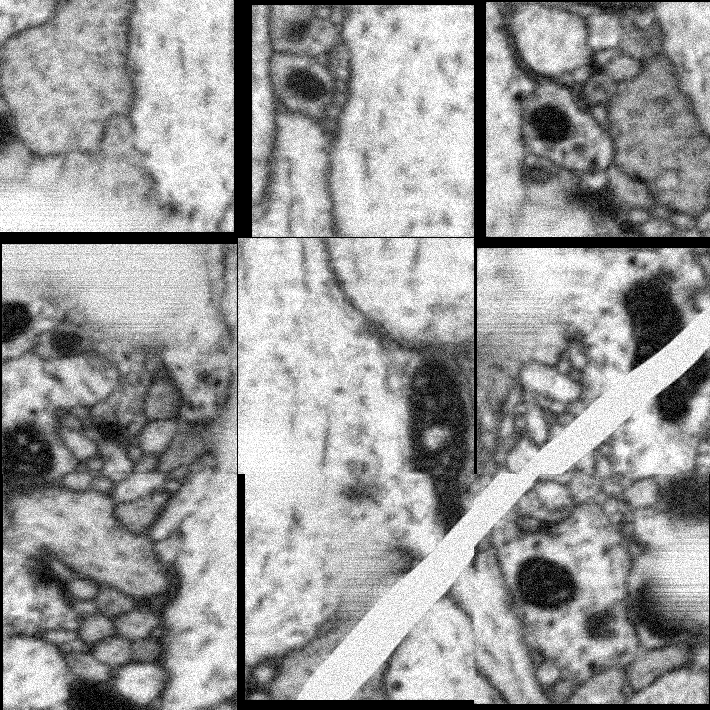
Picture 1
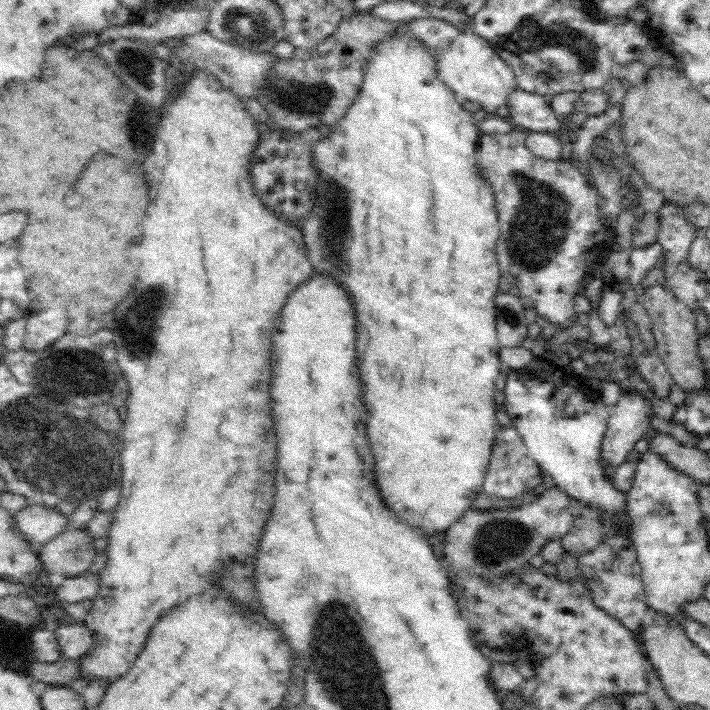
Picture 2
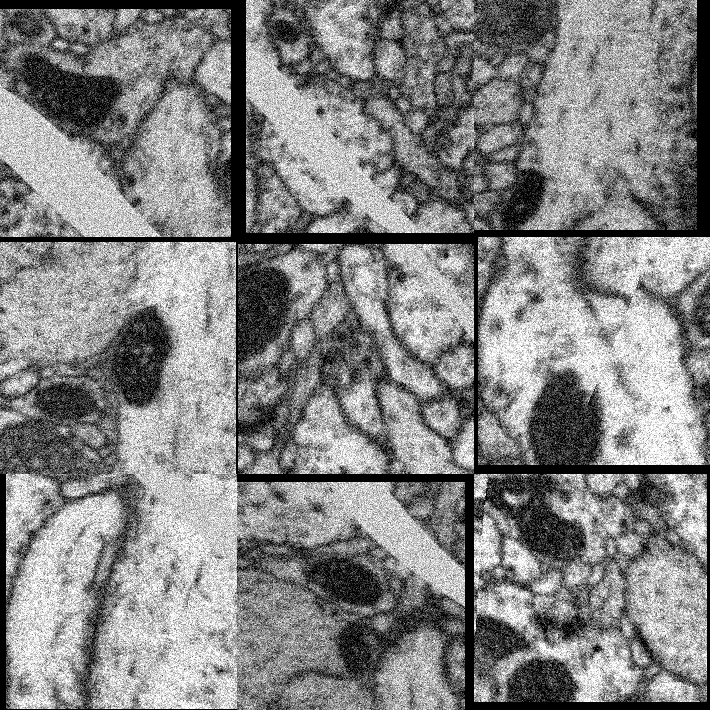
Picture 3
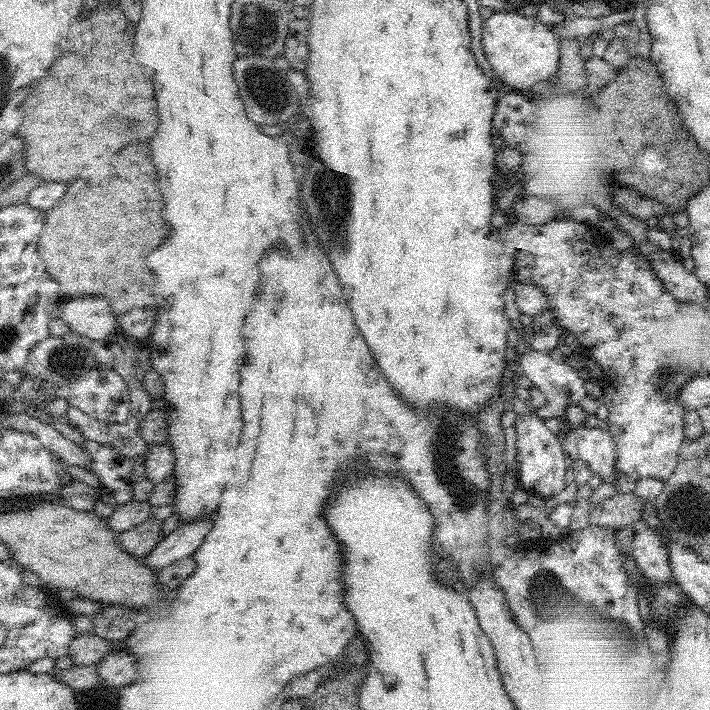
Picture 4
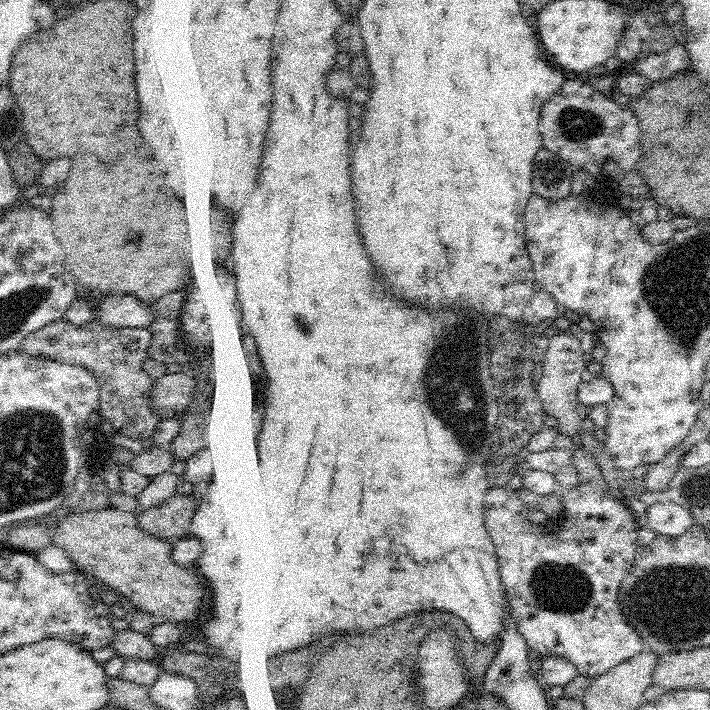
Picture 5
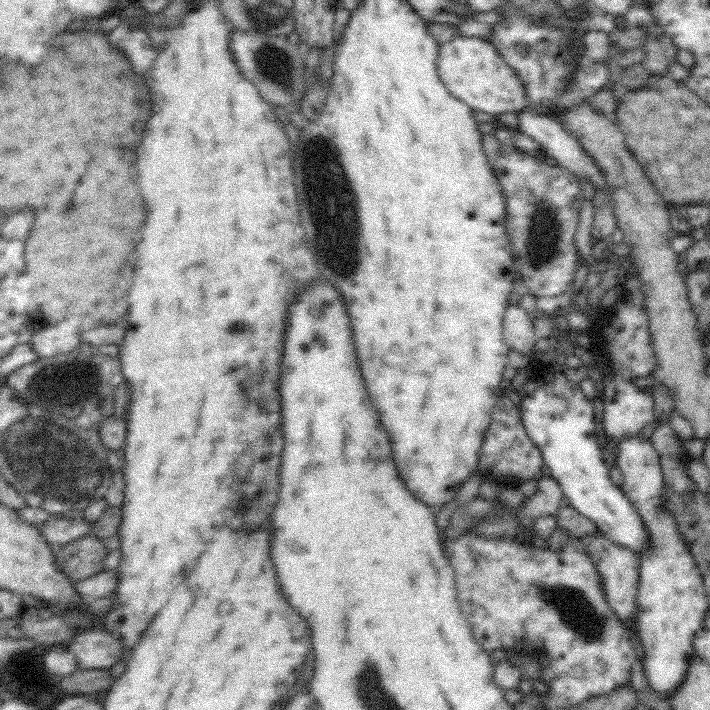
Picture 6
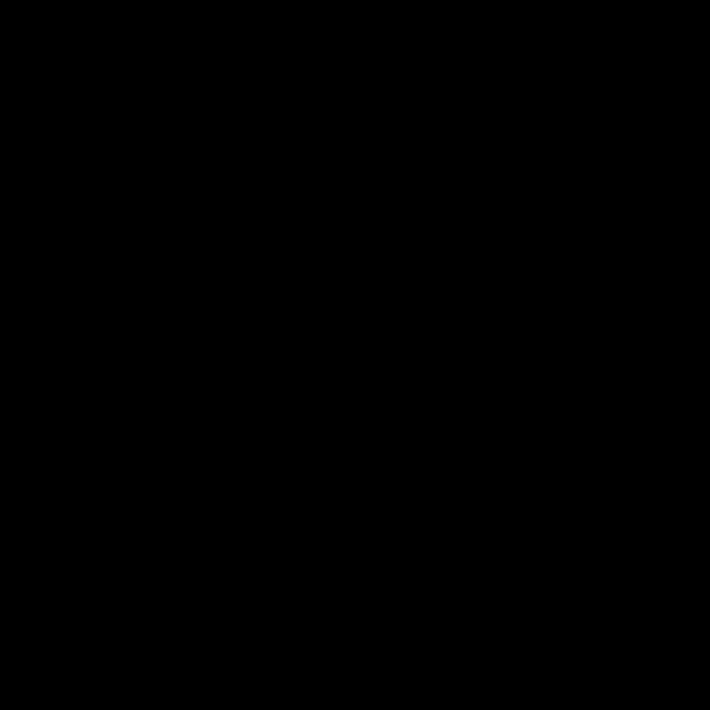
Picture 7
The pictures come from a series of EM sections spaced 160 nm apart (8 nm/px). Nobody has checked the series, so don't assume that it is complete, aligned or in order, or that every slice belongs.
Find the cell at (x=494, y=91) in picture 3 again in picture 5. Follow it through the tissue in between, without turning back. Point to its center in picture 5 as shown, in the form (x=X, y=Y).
(x=173, y=521)

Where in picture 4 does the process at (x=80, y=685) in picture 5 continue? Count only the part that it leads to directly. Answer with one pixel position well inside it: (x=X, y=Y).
(x=20, y=709)

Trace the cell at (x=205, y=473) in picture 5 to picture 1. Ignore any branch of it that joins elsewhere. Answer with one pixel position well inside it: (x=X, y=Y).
(x=194, y=486)

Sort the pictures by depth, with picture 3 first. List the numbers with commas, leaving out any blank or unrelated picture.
3, 2, 6, 4, 1, 5

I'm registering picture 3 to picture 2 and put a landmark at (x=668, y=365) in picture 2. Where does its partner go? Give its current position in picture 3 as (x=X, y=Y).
(x=458, y=97)

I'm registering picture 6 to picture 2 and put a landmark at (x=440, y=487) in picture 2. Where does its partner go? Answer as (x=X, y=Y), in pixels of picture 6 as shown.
(x=443, y=470)

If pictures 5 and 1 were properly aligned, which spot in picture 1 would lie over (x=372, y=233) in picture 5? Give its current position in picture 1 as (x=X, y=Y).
(x=360, y=230)

